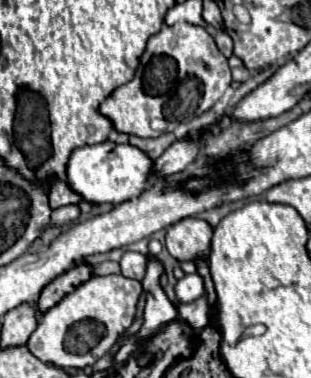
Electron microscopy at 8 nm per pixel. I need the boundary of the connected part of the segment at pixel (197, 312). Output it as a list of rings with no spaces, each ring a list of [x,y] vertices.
[[[200,297],[200,299],[194,301],[194,303],[180,305],[180,307],[178,307],[178,317],[180,317],[180,321],[184,321],[192,331],[196,331],[196,333],[202,331],[202,329],[208,325],[208,321],[210,321],[206,297]]]

